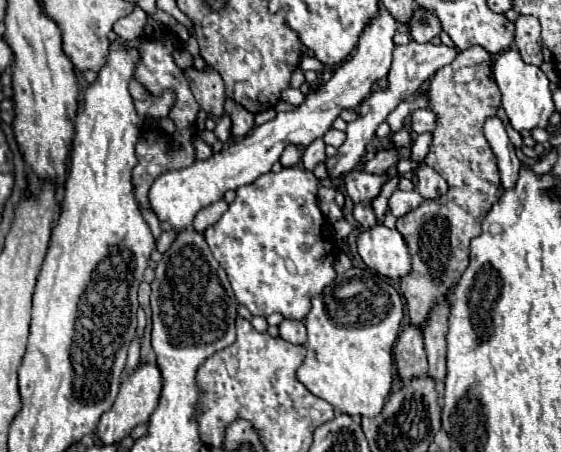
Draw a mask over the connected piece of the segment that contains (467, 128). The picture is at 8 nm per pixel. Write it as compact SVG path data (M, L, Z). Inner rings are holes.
M481 47L461 51L451 65L441 67L431 77L425 95L429 99L427 107L437 113L437 129L431 133L433 141L425 163L445 177L449 191L447 197L423 199L417 209L397 219L397 231L409 245L413 261L411 273L401 279L399 287L407 301L409 319L413 325L421 325L421 329L425 329L429 309L453 293L461 273L469 265L469 243L481 233L481 219L501 197L497 159L483 135L485 119L493 117L501 105L501 91L491 75L491 55ZM461 67L473 67L475 77L469 83L453 85L451 75Z

